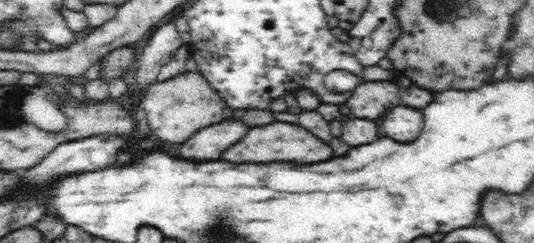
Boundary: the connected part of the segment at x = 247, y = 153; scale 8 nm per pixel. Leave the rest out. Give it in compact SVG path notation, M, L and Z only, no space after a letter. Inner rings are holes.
M279 121L279 123L249 129L249 133L239 143L229 147L221 157L231 163L245 163L245 161L253 161L253 163L273 163L273 161L317 163L317 161L327 161L329 157L333 157L333 149L327 143L323 143L321 139L317 139L315 135L311 135L305 127Z

